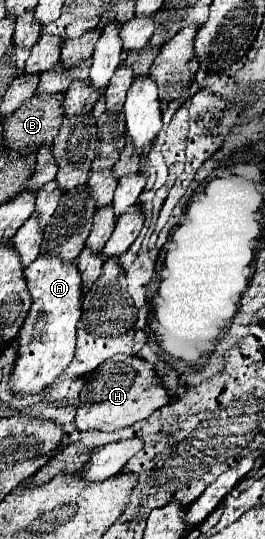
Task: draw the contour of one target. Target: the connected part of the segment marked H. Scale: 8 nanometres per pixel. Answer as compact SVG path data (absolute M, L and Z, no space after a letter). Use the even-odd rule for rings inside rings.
M128 354L122 360L112 358L102 362L94 372L88 374L86 386L80 396L84 402L76 414L76 428L80 432L84 430L114 432L132 426L134 422L148 418L152 412L174 400L174 396L164 388L160 376L156 374L154 364L134 354Z

